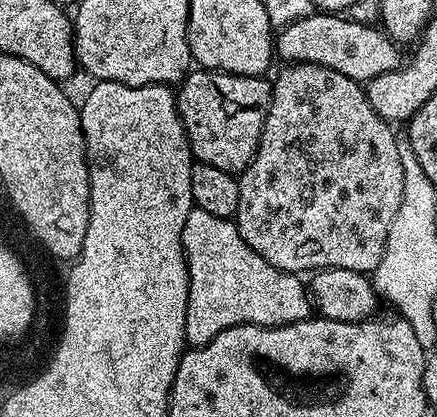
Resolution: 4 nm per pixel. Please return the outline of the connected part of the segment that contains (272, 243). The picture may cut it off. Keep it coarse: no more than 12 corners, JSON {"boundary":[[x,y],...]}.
{"boundary":[[288,63],[238,173],[283,272],[374,273],[405,178],[364,85]]}

